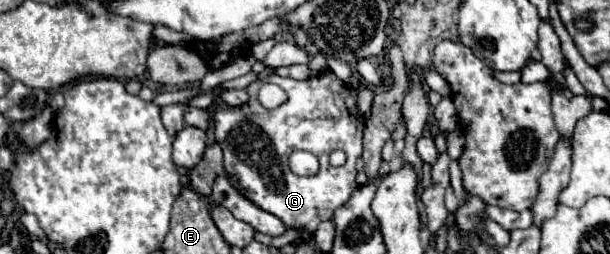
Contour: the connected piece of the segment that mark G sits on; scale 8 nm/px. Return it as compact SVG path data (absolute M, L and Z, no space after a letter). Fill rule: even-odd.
M334 73L312 75L306 81L270 75L254 81L246 91L250 95L248 105L228 107L220 103L214 111L216 141L224 151L224 169L236 177L236 183L250 201L276 215L286 229L302 229L314 235L318 225L332 217L358 187L356 163L362 155L364 117L356 107L356 91L340 83ZM266 81L280 85L288 95L288 101L272 111L264 109L258 101L258 91ZM296 149L310 151L320 159L320 173L316 177L300 177L290 171L288 157ZM334 149L346 151L346 165L332 167L328 163Z

